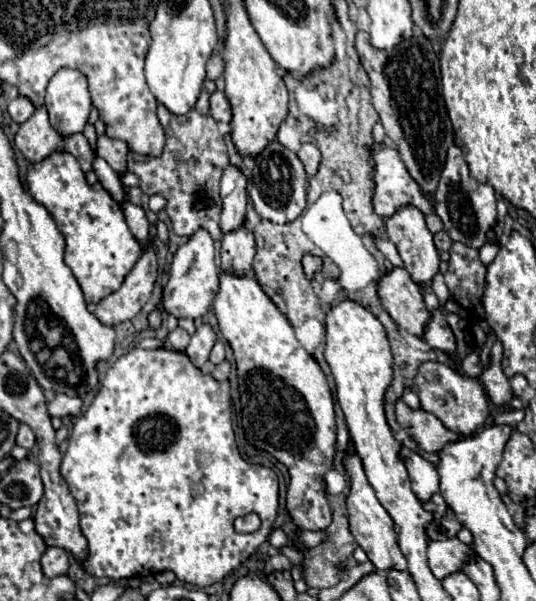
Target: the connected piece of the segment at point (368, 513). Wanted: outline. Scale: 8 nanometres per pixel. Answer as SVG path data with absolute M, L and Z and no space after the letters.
M349 450L343 456L343 468L351 480L349 484L349 494L347 494L347 514L349 514L349 528L353 538L357 540L357 544L367 552L369 560L375 564L377 570L405 570L407 568L407 560L401 554L399 546L397 546L397 534L393 530L393 520L387 514L387 510L381 506L381 502L375 496L375 490L371 488L371 484L367 482L365 476L365 468L363 468L363 460L357 456L355 450Z

